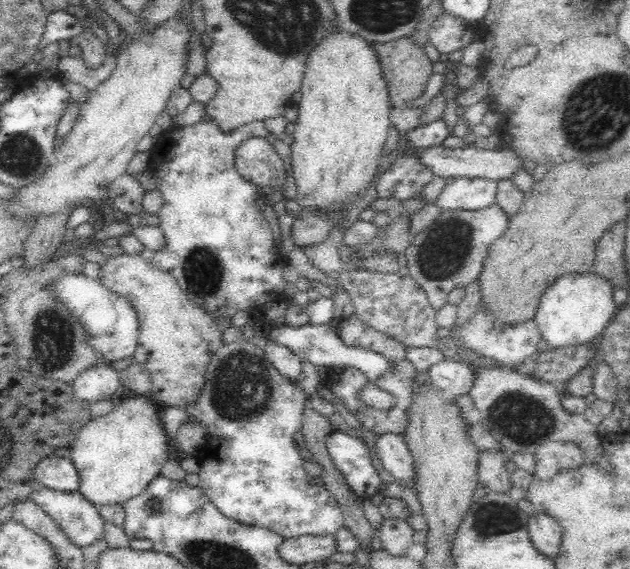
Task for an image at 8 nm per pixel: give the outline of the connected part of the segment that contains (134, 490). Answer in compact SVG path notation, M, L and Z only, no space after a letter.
M135 395L134 398L124 398L122 404L115 407L114 411L107 415L88 421L77 434L77 441L69 453L74 467L78 470L78 491L98 510L108 505L123 505L126 501L134 500L146 490L168 460L169 439L162 428L158 408L152 404L149 397Z

